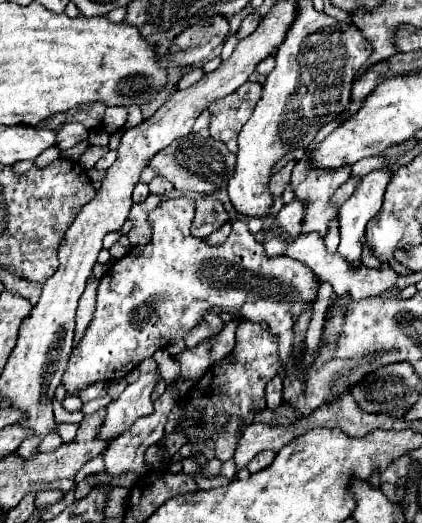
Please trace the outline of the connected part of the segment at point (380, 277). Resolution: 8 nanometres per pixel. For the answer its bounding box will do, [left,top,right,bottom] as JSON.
[285,232,397,300]

